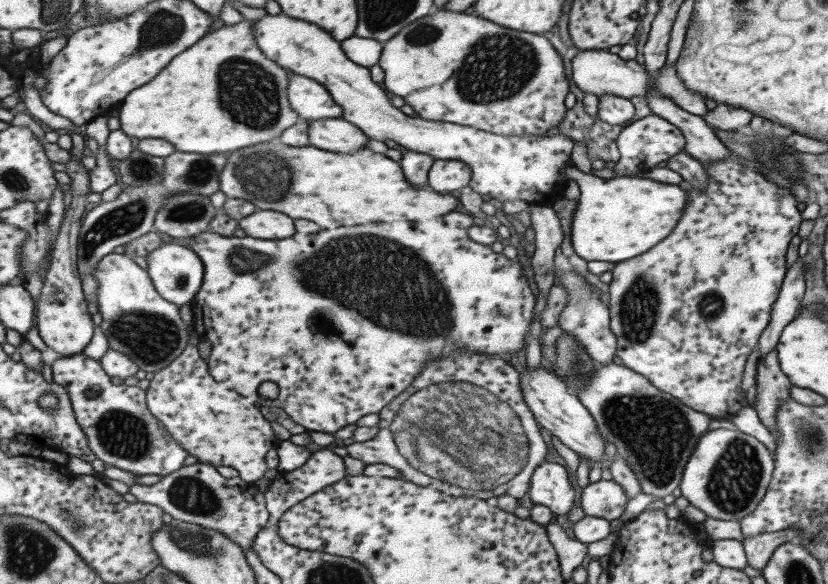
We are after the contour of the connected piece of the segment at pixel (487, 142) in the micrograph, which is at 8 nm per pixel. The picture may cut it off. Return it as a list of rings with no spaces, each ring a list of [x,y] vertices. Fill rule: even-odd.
[[[265,13],[259,21],[252,22],[253,38],[257,48],[275,64],[305,78],[322,84],[331,98],[341,107],[341,118],[355,125],[369,139],[380,140],[388,145],[403,146],[406,150],[425,153],[433,156],[434,160],[447,160],[455,158],[467,164],[471,174],[468,187],[482,195],[489,201],[514,202],[525,201],[526,203],[545,204],[551,206],[558,198],[561,198],[561,190],[569,179],[563,175],[563,168],[570,162],[569,154],[573,141],[565,133],[555,135],[509,135],[503,136],[491,132],[485,132],[476,128],[467,128],[459,124],[447,124],[447,122],[423,120],[417,116],[410,117],[398,108],[393,107],[385,92],[370,79],[369,69],[359,66],[343,53],[339,41],[333,39],[329,33],[315,24],[309,24],[303,20],[295,20],[283,13]]]

